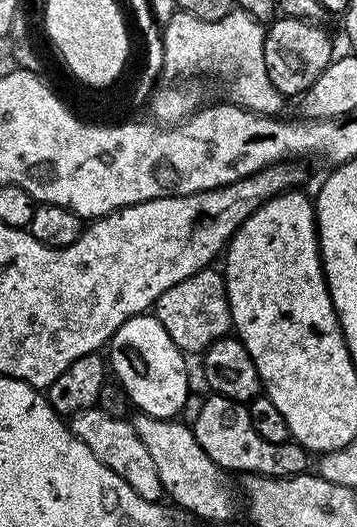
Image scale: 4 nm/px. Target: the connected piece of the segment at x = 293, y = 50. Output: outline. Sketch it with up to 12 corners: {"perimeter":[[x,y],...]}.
{"perimeter":[[278,17],[263,34],[271,84],[304,95],[335,57],[324,25]]}

